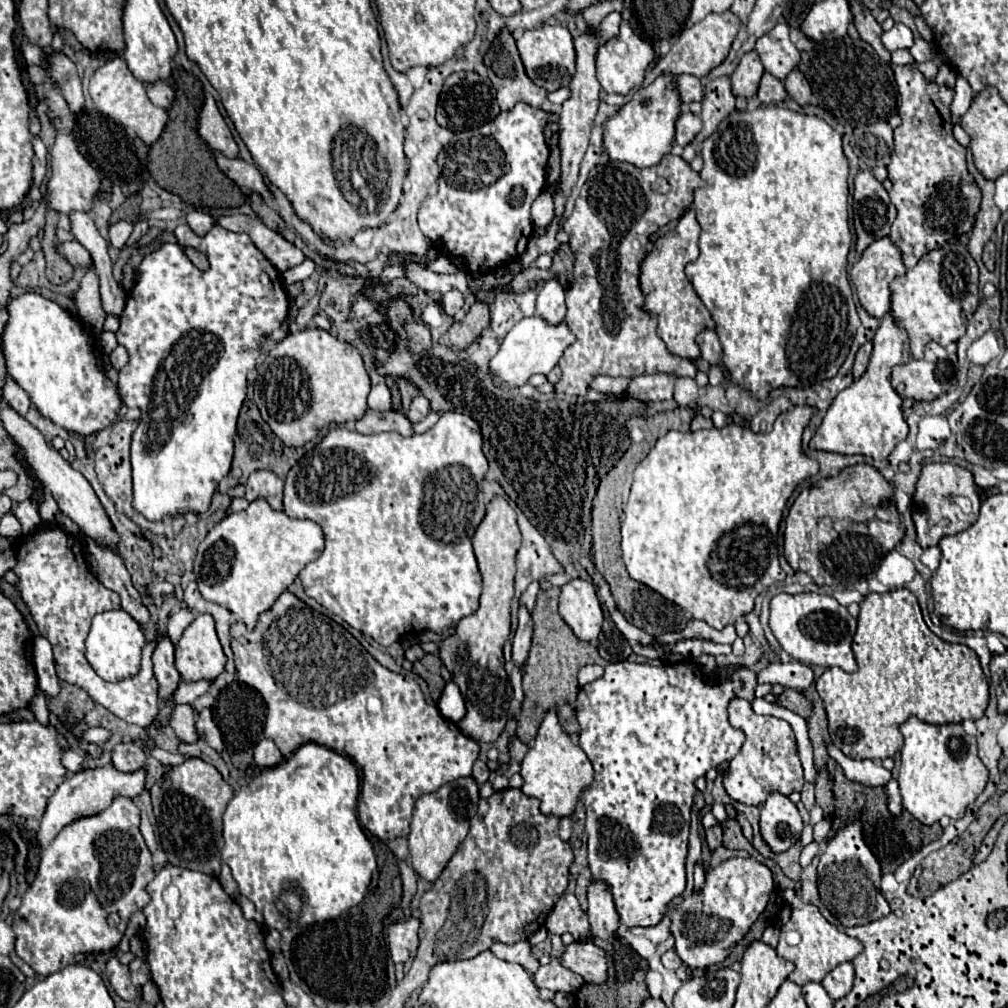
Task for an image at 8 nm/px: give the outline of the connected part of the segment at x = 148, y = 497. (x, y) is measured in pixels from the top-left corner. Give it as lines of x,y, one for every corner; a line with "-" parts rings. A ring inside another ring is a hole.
180,224
176,228
176,238
178,244
172,242
164,242
160,244
160,248
156,248
154,252
146,254
142,258
142,262
136,268
136,284
132,288
132,292
126,298
126,306
124,312
120,316
120,328
116,332
118,344
124,346
128,350
130,362
124,366
124,370
120,370
120,382
118,382
118,392
120,398
124,400
124,404
128,408
140,408
142,418
140,424
136,428
136,432
132,434
132,480
134,480
134,508
144,514
148,520
160,520
166,514
184,514
186,510
192,512
206,512
212,500
212,494
218,486
218,482
228,474
230,470
230,462
232,462
232,452
234,452
234,434
236,434
236,418
238,412
242,408
242,402
246,398
246,374
250,370
254,370
256,360
260,356
260,348
263,341
260,341
262,334
272,332
276,326
280,326
286,320
288,314
288,294
284,290
282,284
282,274
268,262
268,258
254,246
254,242
250,240
248,234
236,234
236,232
228,232
220,226
214,226
204,238
196,236
186,224
-
182,246
192,246
198,248
200,252
204,252
208,256
210,268
206,272
198,270
182,252

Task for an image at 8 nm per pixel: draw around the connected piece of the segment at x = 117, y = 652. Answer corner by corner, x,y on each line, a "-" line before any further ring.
122,608
108,610
96,614
92,620
92,628
86,638
86,658
98,676
110,682
118,682
128,676
134,676
140,670
140,652
144,646
146,638
140,624

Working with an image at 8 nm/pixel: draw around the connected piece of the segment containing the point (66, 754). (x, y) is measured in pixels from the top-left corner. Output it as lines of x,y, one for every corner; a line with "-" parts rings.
64,748
64,750
62,750
62,764
64,764
66,770
70,770
70,772
78,772
78,770
82,768
82,758
80,758
74,750

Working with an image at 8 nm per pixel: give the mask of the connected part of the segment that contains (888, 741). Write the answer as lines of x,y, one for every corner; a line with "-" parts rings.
906,588
888,594
870,592
864,598
852,648
858,670
848,674
840,668
828,668
816,680
816,688
828,714
832,744
854,760
884,760
894,756
904,744
900,725
908,720
908,716
918,716
930,724
960,724
968,718
978,720
986,712
988,682
976,654
964,644
950,644
938,638
926,626
916,596

